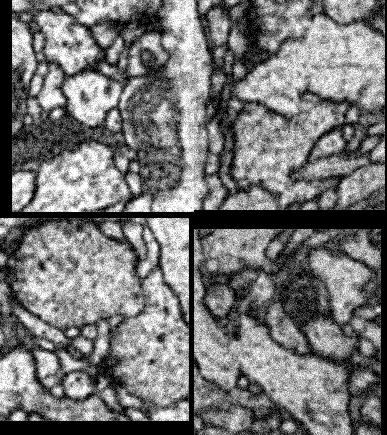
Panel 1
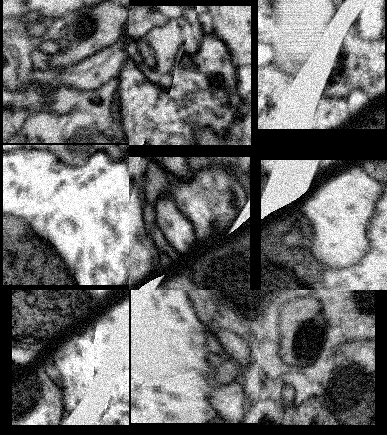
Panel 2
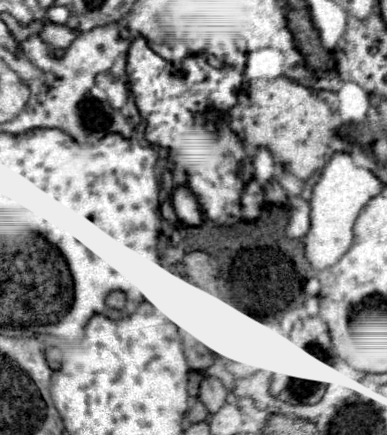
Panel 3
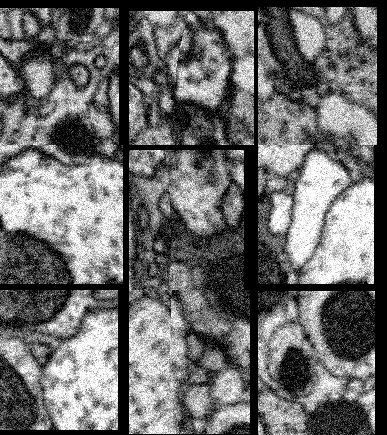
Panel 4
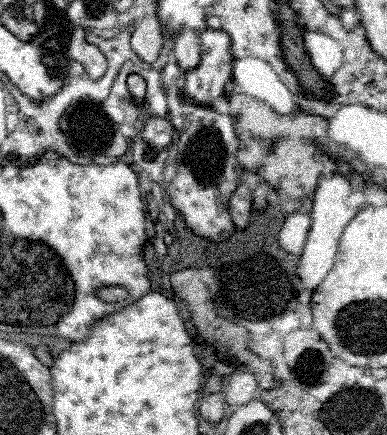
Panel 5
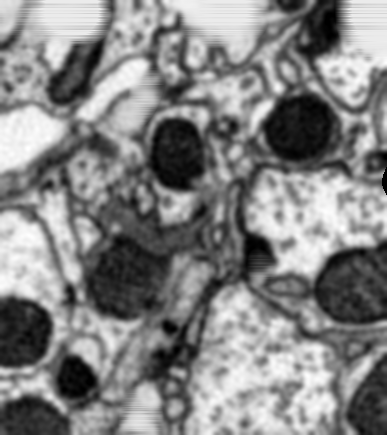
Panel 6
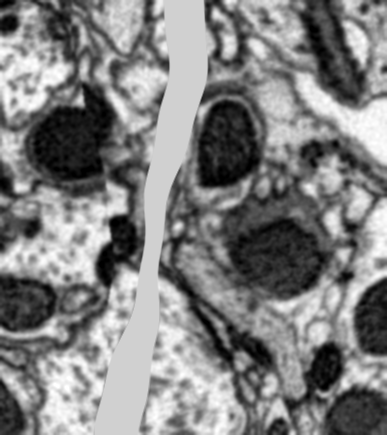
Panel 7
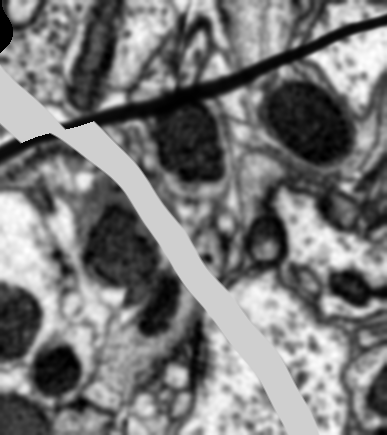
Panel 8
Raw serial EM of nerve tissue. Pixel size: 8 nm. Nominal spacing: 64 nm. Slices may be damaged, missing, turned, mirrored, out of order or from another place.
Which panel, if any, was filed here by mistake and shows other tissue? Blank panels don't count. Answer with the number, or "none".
1

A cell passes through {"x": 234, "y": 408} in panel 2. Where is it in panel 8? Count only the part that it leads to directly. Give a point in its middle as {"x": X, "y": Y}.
{"x": 180, "y": 406}

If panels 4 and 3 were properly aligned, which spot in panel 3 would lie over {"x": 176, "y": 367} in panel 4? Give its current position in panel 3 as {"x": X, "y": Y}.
{"x": 179, "y": 403}

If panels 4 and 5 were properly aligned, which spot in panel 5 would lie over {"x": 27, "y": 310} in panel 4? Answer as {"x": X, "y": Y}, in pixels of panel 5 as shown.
{"x": 36, "y": 312}

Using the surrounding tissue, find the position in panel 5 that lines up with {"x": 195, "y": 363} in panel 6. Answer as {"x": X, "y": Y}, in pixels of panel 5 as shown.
{"x": 189, "y": 365}

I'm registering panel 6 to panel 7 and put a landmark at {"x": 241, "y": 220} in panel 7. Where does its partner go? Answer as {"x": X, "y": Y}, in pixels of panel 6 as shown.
{"x": 162, "y": 229}

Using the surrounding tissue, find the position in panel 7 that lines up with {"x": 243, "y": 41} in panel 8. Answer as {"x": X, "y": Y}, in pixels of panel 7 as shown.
{"x": 136, "y": 14}

